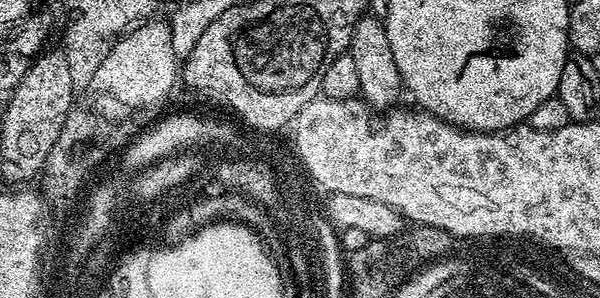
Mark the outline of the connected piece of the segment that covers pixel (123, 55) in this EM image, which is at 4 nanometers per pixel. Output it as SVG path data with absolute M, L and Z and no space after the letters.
M156 21L142 22L132 28L128 33L121 35L113 43L107 57L103 58L99 71L93 78L93 87L96 89L107 89L111 85L109 79L115 79L115 91L113 95L121 95L125 103L153 103L153 99L161 99L161 95L174 94L173 86L179 83L179 60L172 48L172 29L168 22L155 23Z

